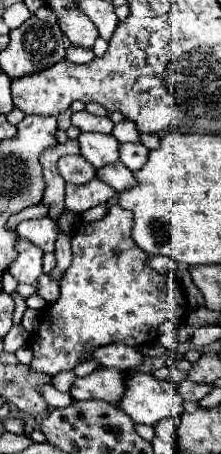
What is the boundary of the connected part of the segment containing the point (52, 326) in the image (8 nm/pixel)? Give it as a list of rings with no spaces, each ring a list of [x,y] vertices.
[[[111,206],[107,214],[97,222],[83,222],[77,234],[71,238],[73,248],[73,262],[71,268],[61,278],[61,294],[55,304],[47,308],[51,318],[41,320],[37,340],[31,340],[29,346],[33,348],[33,362],[29,364],[33,372],[45,372],[49,376],[65,370],[73,370],[79,362],[89,360],[91,352],[99,346],[111,342],[123,342],[129,346],[145,344],[151,338],[151,332],[159,328],[163,322],[177,318],[183,310],[181,300],[177,298],[175,284],[169,276],[157,274],[149,268],[149,256],[135,246],[131,240],[131,212],[123,210],[121,206]]]

